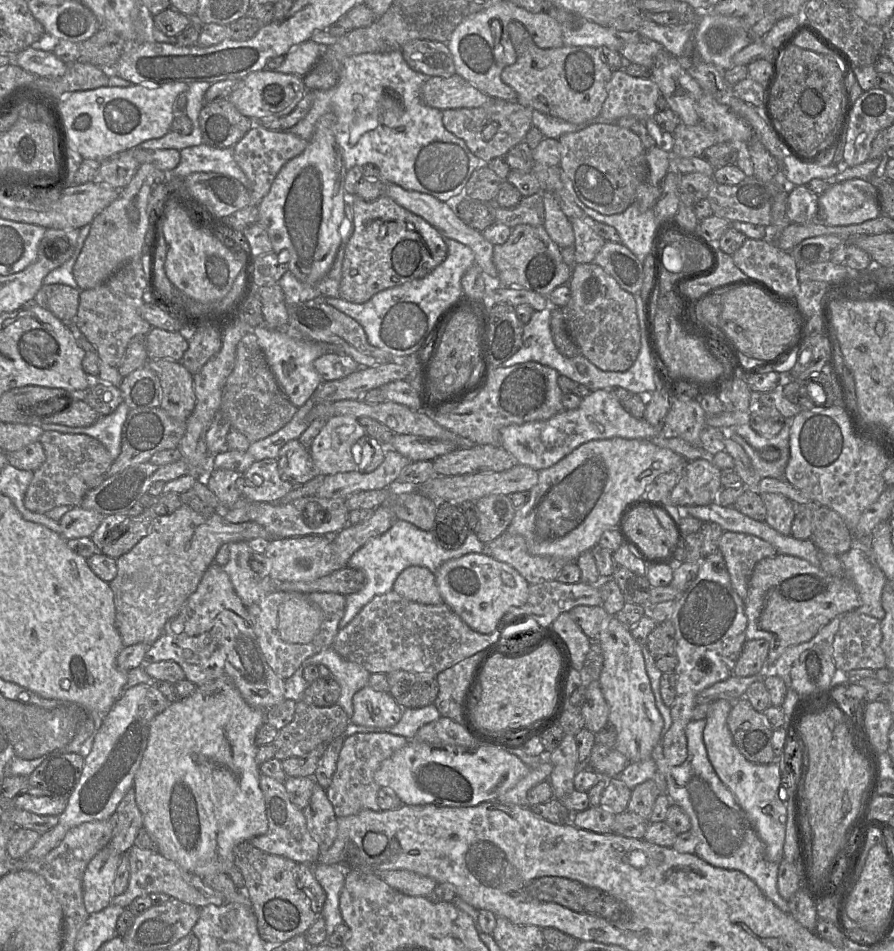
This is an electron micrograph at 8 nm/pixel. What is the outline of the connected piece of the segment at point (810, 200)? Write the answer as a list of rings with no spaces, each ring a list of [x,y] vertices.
[[[807,185],[790,187],[786,213],[791,223],[804,224],[818,220],[818,195]]]

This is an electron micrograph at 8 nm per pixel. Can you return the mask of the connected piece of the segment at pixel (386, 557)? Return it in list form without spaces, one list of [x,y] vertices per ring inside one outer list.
[[[396,520],[388,531],[370,539],[350,558],[348,566],[362,570],[366,577],[366,584],[359,592],[345,595],[346,610],[338,625],[339,629],[346,627],[374,597],[392,591],[398,575],[406,568],[410,566],[421,566],[435,572],[447,561],[458,559],[469,553],[484,553],[484,545],[478,539],[476,533],[471,531],[459,549],[445,550],[436,543],[430,531],[421,530],[415,525],[403,520]]]

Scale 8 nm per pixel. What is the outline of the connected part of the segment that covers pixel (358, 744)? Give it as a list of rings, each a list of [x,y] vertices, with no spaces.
[[[387,732],[355,733],[346,738],[337,760],[332,782],[326,789],[337,818],[355,815],[363,810],[381,811],[377,803],[380,786],[375,782],[374,775],[382,762],[403,748],[408,741],[403,736]]]

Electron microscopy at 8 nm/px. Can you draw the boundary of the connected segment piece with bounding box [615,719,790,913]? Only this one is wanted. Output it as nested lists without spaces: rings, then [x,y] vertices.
[[[706,719],[692,720],[686,728],[687,739],[687,758],[679,766],[669,765],[663,755],[661,741],[655,746],[651,758],[644,761],[630,763],[615,778],[623,781],[631,790],[638,784],[649,779],[653,779],[656,771],[661,772],[666,779],[666,794],[673,804],[678,805],[689,817],[691,830],[698,838],[695,854],[712,866],[727,869],[739,870],[747,875],[759,887],[762,893],[771,900],[781,911],[790,913],[788,901],[781,897],[778,892],[778,868],[779,863],[770,862],[765,858],[765,845],[759,838],[756,830],[750,822],[746,812],[736,801],[731,791],[723,784],[711,765],[703,740],[703,731],[706,725]]]

